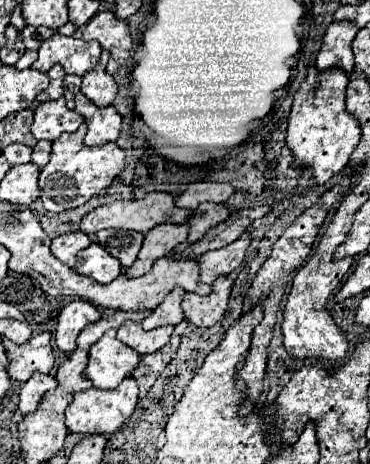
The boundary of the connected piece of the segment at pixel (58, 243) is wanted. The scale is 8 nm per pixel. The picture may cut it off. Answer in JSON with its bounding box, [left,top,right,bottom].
[50,232,92,268]

